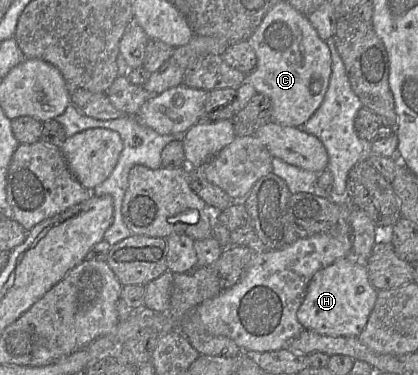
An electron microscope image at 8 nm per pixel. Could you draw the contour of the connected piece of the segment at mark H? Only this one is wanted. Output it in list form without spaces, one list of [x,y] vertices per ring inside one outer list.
[[[341,258],[313,275],[296,316],[305,330],[331,337],[357,337],[366,326],[376,303],[377,293],[378,291],[369,281],[365,265],[356,263],[353,258]]]

